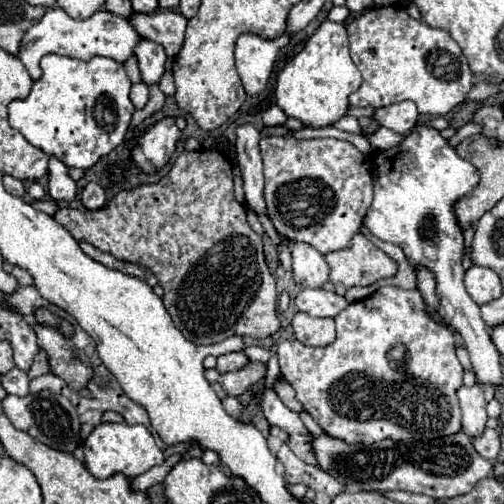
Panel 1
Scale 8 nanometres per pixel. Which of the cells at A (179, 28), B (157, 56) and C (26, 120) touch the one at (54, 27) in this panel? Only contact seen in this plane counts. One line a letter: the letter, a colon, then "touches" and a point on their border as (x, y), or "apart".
A: touches (134, 28)
B: touches (136, 45)
C: touches (74, 57)

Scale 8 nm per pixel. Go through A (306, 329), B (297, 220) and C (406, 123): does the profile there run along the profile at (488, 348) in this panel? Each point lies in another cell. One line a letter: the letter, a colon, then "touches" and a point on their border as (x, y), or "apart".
A: apart
B: touches (372, 190)
C: touches (412, 127)

